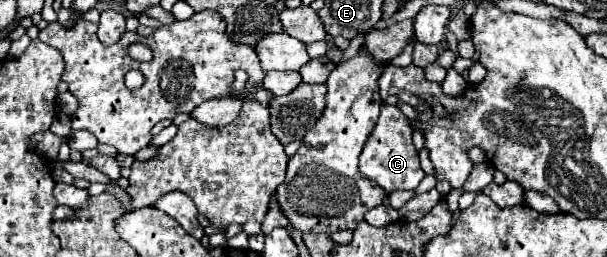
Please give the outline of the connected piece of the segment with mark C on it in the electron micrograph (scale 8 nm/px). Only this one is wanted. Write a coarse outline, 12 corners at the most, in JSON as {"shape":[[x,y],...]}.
{"shape":[[381,106],[359,172],[387,194],[425,176],[411,120]]}

